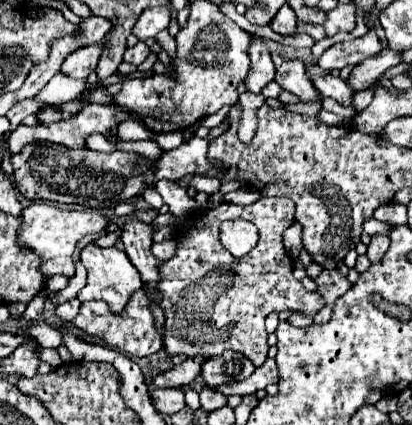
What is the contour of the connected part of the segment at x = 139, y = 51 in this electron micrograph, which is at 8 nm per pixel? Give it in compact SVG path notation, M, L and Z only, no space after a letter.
M137 43L135 47L129 47L125 51L125 63L131 63L131 65L141 65L149 55L149 47L145 43Z

